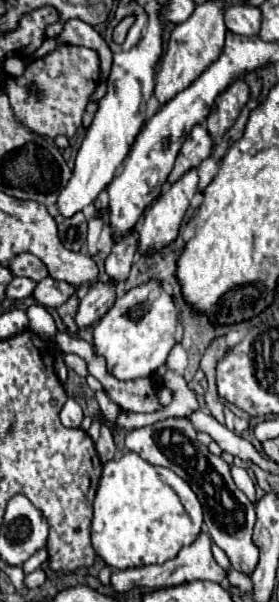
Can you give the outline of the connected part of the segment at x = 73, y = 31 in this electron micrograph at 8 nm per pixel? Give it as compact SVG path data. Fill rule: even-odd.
M70 19L64 25L64 29L60 31L58 37L44 39L44 43L32 55L32 59L48 55L58 45L82 45L82 47L90 47L90 49L98 51L98 55L100 55L100 67L102 67L102 77L108 77L110 67L112 67L112 51L108 47L108 43L100 37L100 33L92 25L88 25L84 21L78 21L78 19Z

